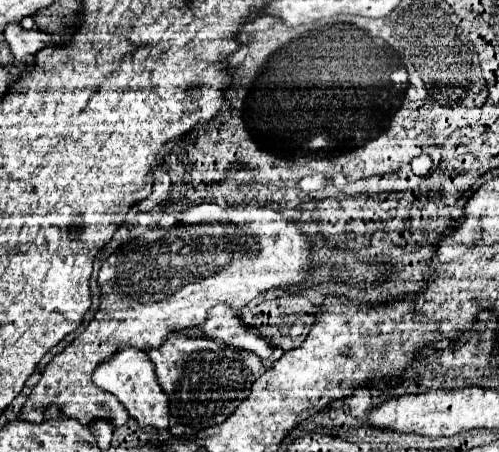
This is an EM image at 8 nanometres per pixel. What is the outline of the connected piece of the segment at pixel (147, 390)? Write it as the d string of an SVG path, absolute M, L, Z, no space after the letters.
M123 348L117 350L109 360L101 362L97 370L93 372L93 382L97 388L115 394L121 404L127 408L127 412L139 422L139 426L153 426L157 430L167 428L169 424L169 398L157 386L157 378L153 374L153 362L147 358L147 352L137 348Z

